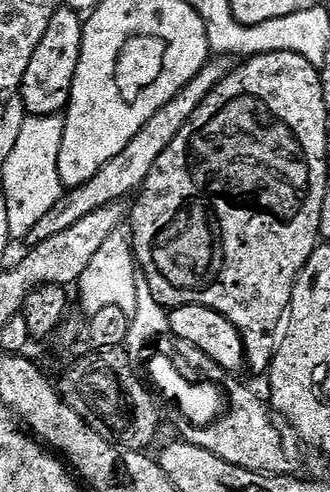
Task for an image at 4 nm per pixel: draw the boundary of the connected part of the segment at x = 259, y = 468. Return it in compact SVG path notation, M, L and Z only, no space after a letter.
M233 375L228 377L228 383L221 387L225 409L210 424L191 427L187 436L184 436L185 441L249 472L261 472L263 475L299 473L297 471L302 466L302 460L297 448L288 444L283 432L274 424L267 403L239 382Z

